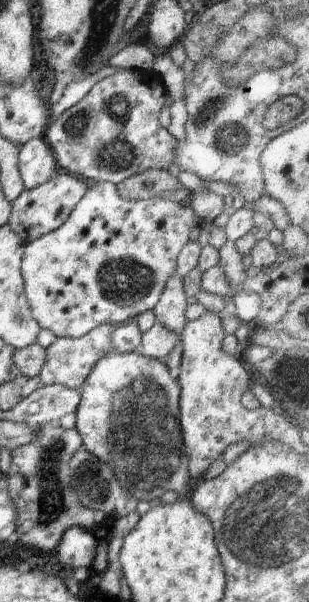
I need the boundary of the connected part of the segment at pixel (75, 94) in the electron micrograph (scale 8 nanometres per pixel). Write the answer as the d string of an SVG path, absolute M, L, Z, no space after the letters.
M106 65L102 67L101 70L98 70L96 74L87 76L86 79L80 80L79 82L71 83L63 93L62 99L49 107L50 114L47 118L47 123L52 123L64 110L80 103L90 89L96 85L96 82L100 81L102 78L115 75L118 71L122 71L122 68Z

